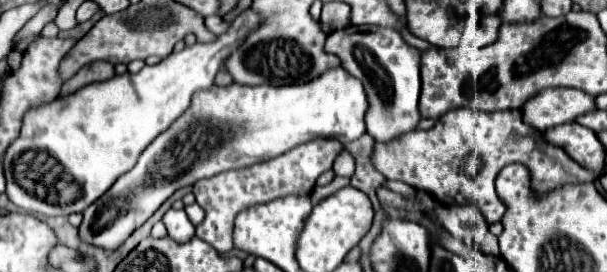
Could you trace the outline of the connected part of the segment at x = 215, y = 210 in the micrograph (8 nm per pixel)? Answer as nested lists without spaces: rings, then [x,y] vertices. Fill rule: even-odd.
[[[313,139],[305,145],[299,145],[275,159],[265,163],[257,163],[253,167],[225,171],[213,175],[209,179],[201,179],[193,185],[195,201],[205,209],[205,221],[197,227],[197,237],[213,245],[219,253],[227,253],[233,249],[233,223],[235,217],[259,203],[269,203],[273,199],[281,199],[285,195],[309,195],[315,187],[315,181],[321,173],[329,171],[335,157],[341,153],[343,145],[337,139]]]

